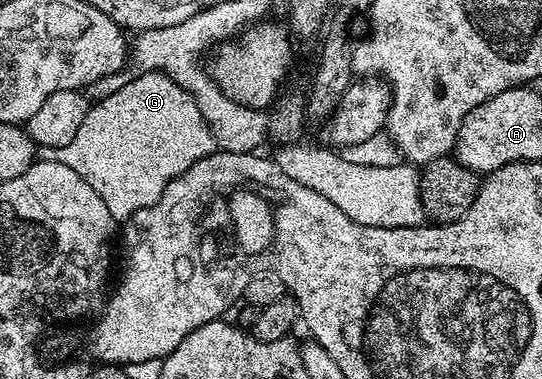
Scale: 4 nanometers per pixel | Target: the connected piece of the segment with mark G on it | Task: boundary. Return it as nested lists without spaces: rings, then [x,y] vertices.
[[[157,71],[136,78],[103,101],[91,103],[80,130],[76,130],[72,142],[57,153],[56,159],[64,162],[64,166],[72,166],[72,170],[76,170],[76,174],[80,174],[80,178],[100,194],[115,222],[126,222],[140,210],[155,204],[160,194],[164,194],[168,182],[215,150],[212,130],[201,117],[196,102],[172,78]]]

